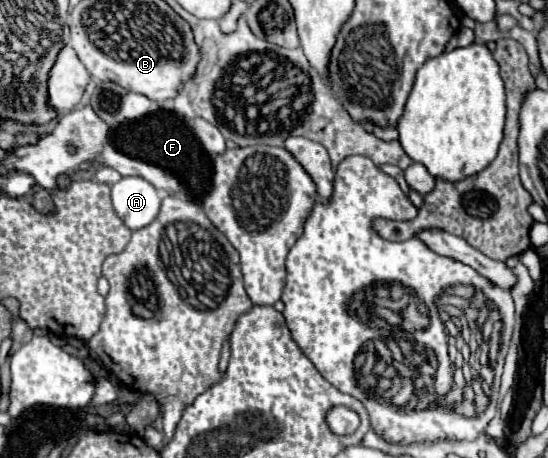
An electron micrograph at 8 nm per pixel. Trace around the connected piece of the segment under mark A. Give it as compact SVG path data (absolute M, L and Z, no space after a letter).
M128 176L112 186L112 206L130 230L140 230L156 218L160 196L144 178Z

